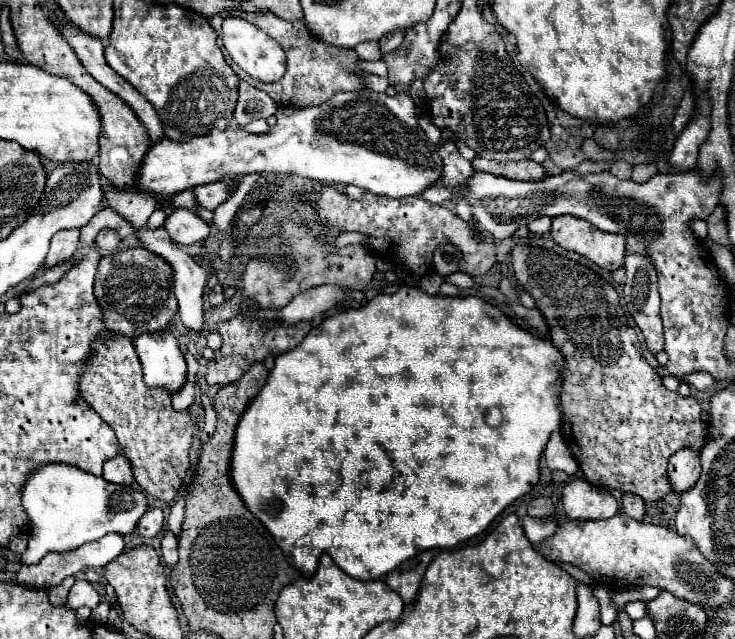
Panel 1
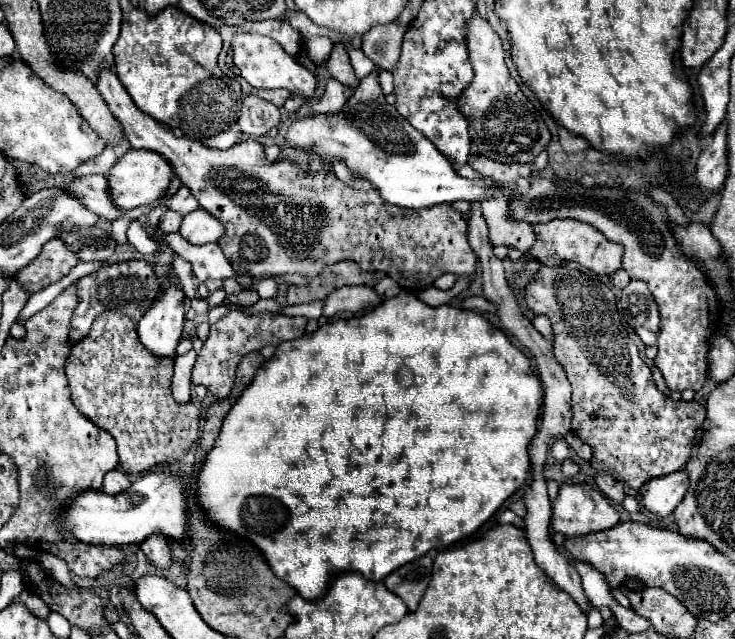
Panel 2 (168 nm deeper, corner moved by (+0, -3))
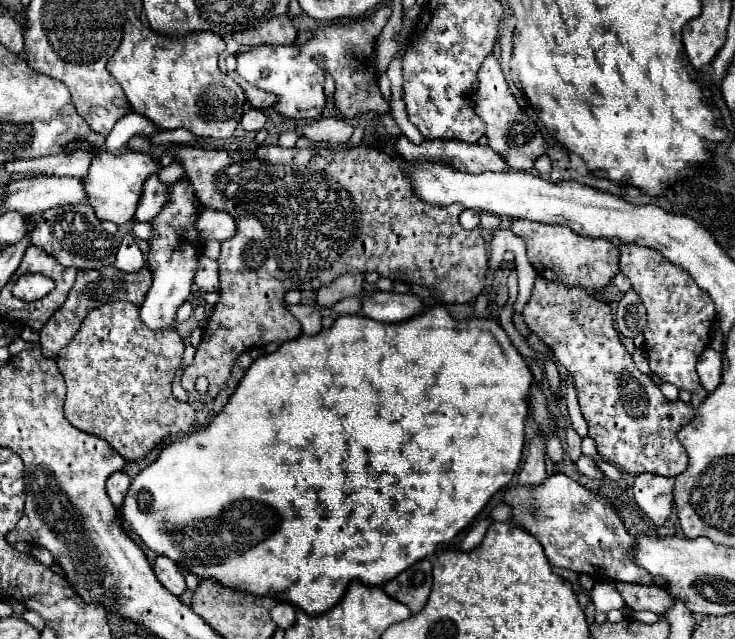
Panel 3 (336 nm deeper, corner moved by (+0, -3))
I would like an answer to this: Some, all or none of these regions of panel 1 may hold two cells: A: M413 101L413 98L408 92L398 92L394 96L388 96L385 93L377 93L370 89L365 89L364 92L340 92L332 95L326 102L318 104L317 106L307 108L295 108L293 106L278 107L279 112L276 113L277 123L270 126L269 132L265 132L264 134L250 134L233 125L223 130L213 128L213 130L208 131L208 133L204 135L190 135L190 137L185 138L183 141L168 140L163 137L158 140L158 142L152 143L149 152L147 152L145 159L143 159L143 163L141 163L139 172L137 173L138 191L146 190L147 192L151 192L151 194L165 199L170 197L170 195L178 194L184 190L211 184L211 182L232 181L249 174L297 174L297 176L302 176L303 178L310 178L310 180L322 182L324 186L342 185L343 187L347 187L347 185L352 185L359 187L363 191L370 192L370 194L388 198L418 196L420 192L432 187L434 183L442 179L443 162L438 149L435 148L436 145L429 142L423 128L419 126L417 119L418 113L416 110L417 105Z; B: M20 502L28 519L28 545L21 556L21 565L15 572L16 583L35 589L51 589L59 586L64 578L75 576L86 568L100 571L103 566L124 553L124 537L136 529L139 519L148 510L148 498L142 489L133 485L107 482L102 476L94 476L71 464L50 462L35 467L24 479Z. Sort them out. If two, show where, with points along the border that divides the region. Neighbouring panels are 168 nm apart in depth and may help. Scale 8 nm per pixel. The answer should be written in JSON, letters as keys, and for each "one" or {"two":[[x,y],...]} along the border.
{"A":"one","B":{"two":[[123,537],[119,533],[106,533],[74,550],[49,552],[36,563],[21,563]]}}

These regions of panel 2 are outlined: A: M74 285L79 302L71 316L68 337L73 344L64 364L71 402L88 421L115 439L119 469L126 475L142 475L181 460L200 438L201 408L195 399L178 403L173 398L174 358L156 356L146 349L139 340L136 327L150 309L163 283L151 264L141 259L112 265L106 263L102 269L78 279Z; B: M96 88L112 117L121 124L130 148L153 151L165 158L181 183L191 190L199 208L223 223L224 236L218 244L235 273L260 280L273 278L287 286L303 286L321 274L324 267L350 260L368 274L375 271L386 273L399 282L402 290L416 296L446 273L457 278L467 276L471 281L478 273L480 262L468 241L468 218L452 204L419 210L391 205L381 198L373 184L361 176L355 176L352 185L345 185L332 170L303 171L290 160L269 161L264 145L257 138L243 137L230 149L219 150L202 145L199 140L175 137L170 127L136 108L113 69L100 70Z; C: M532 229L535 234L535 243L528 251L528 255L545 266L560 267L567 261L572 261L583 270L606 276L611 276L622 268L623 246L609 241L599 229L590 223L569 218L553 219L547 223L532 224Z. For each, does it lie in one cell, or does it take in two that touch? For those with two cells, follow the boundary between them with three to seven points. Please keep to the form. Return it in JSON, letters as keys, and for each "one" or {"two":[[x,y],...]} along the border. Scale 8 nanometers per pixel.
{"A":{"two":[[135,323],[120,310],[105,310],[92,322],[88,332],[80,340],[73,343]]},"B":"one","C":"one"}

